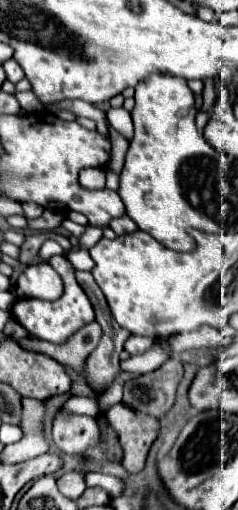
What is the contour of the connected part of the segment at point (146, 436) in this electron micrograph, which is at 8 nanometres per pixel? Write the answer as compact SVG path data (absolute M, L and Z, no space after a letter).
M123 403L113 405L107 411L107 419L119 435L119 443L125 451L123 461L133 461L133 469L143 469L149 447L159 433L159 421L155 417L137 413Z

